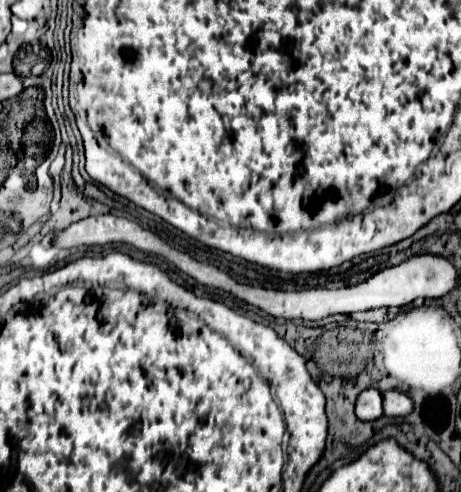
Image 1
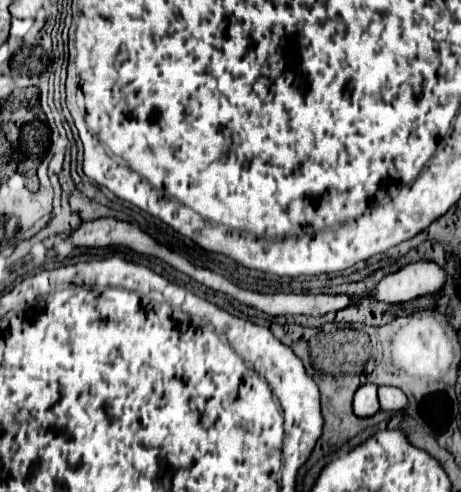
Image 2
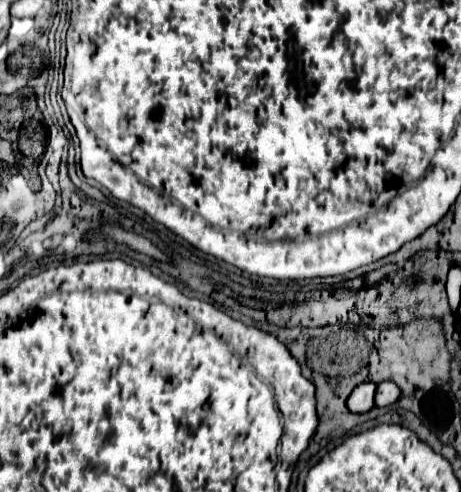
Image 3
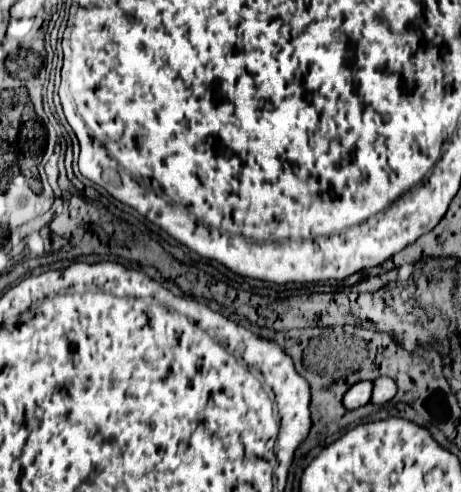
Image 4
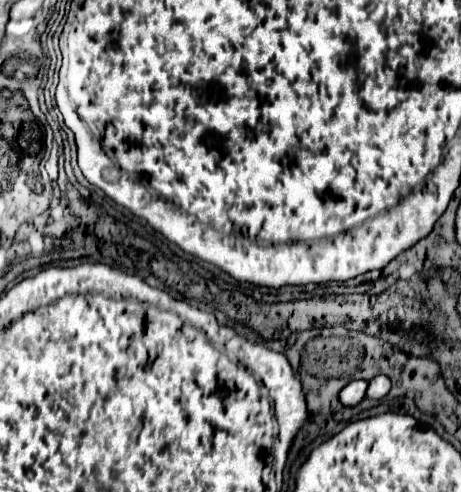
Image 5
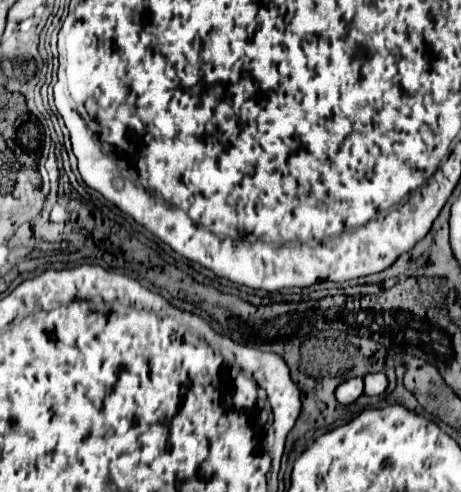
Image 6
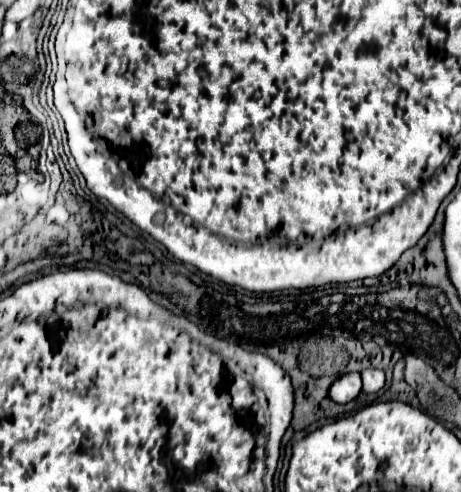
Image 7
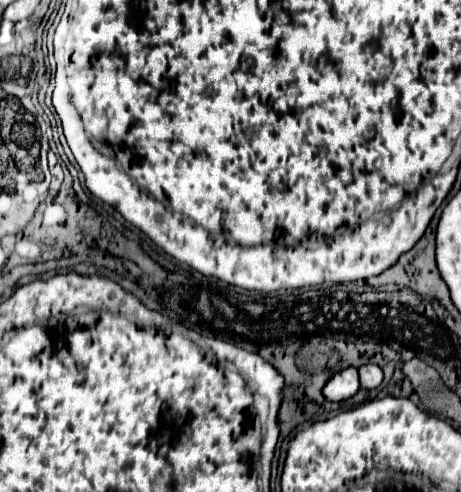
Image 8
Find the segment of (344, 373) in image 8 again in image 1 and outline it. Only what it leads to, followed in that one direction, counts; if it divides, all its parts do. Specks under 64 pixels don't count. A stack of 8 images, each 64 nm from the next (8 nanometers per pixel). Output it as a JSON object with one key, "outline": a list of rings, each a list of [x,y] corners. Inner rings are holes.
{"outline":[[[366,388],[364,392],[358,394],[358,400],[356,400],[356,416],[364,422],[368,420],[376,420],[380,418],[384,412],[382,412],[382,400],[380,400],[380,390],[376,388]]]}

